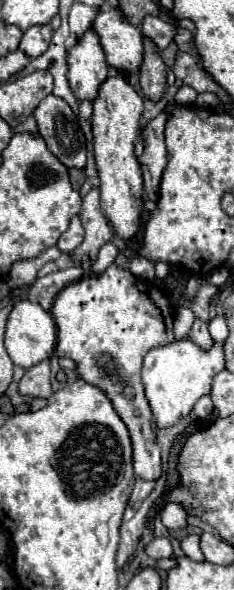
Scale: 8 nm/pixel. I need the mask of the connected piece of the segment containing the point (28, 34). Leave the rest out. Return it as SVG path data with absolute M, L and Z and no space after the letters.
M48 24L32 26L24 32L22 42L20 42L20 50L24 54L28 54L30 58L38 58L48 48L50 40L52 40L52 28Z

